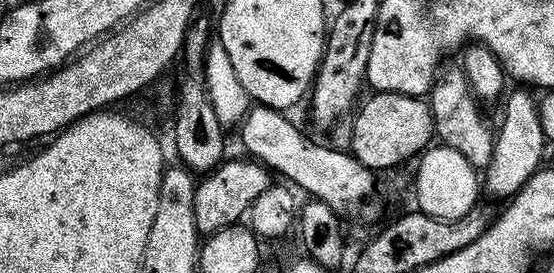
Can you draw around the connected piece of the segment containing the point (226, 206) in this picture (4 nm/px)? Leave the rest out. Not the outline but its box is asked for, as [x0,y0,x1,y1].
[194,159,272,238]

